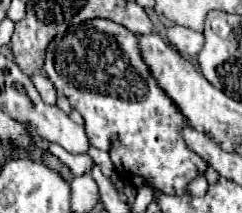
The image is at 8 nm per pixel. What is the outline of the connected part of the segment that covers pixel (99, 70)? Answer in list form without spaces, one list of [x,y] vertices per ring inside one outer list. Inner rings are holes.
[[[90,19],[80,23],[78,31],[72,31],[72,39],[58,35],[46,49],[44,71],[56,91],[66,95],[84,117],[90,145],[110,153],[124,183],[132,187],[150,185],[166,195],[184,195],[190,181],[202,177],[208,169],[208,163],[190,151],[182,139],[182,129],[188,127],[186,117],[158,87],[140,55],[138,37],[124,25],[110,19]],[[112,135],[118,137],[116,145],[110,141]]]

